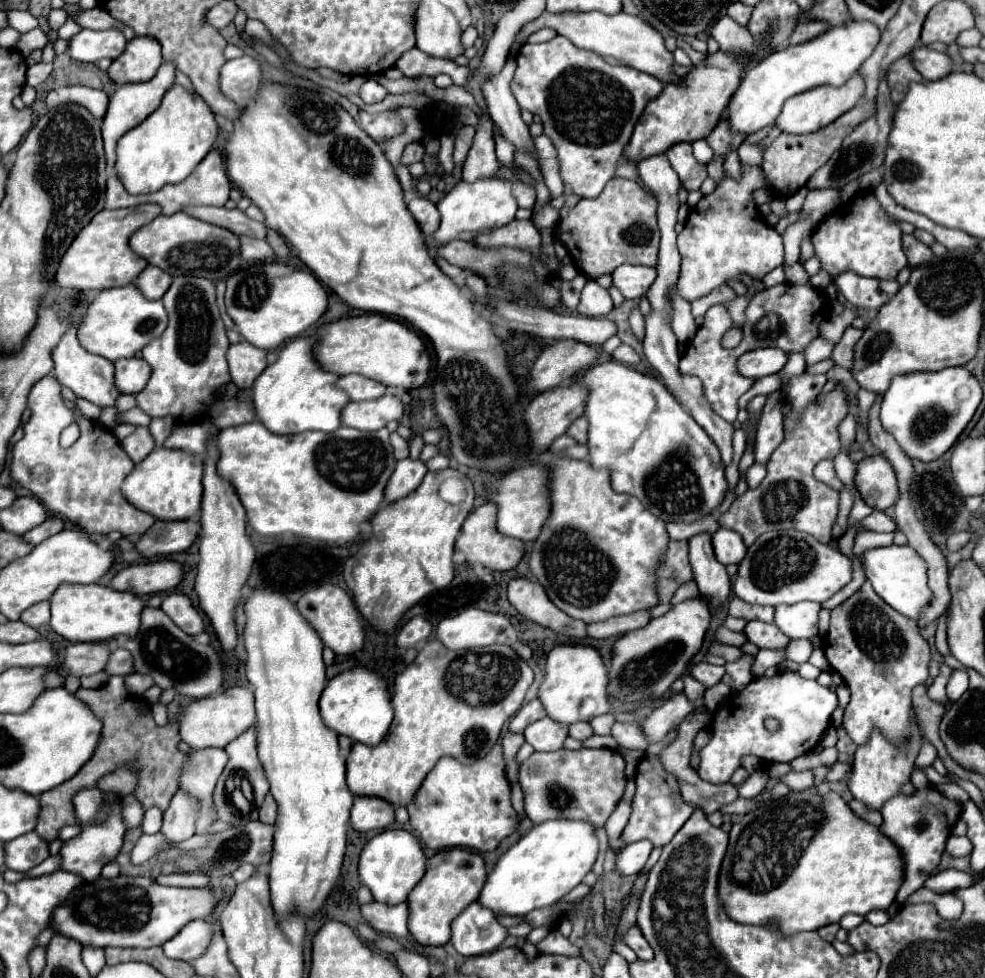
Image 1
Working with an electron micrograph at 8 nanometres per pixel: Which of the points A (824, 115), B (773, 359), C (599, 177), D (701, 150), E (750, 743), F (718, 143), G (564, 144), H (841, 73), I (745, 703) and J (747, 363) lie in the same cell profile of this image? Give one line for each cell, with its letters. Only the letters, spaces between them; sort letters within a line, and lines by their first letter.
A
B J
C G
D
E I
F
H

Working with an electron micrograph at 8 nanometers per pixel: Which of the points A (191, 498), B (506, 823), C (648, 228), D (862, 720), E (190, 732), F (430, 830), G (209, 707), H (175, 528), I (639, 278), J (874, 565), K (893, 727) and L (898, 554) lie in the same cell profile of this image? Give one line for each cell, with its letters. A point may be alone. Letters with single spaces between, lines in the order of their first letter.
A
B F
C
D K
E G
H
I
J L

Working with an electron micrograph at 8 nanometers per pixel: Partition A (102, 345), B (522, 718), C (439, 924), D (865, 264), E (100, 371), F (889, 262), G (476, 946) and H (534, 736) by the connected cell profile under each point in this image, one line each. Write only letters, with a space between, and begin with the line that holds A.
A
B
C
D F
E
G
H

